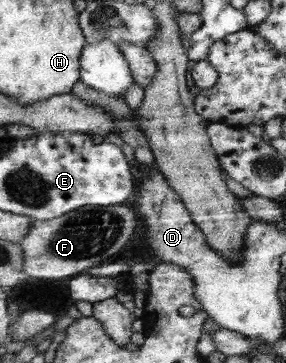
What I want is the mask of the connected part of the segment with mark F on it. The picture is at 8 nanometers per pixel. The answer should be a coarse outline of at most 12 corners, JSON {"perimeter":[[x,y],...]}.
{"perimeter":[[128,204],[33,219],[19,242],[36,279],[87,273],[137,229]]}

